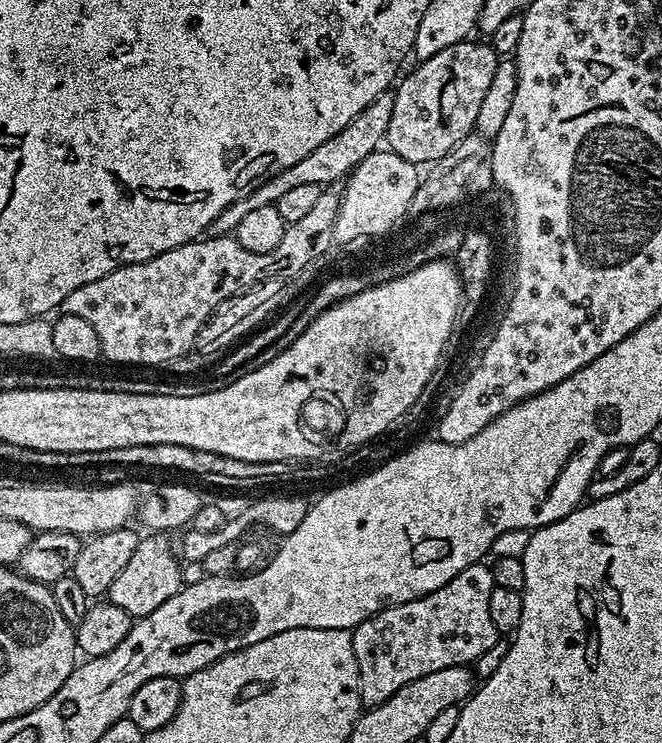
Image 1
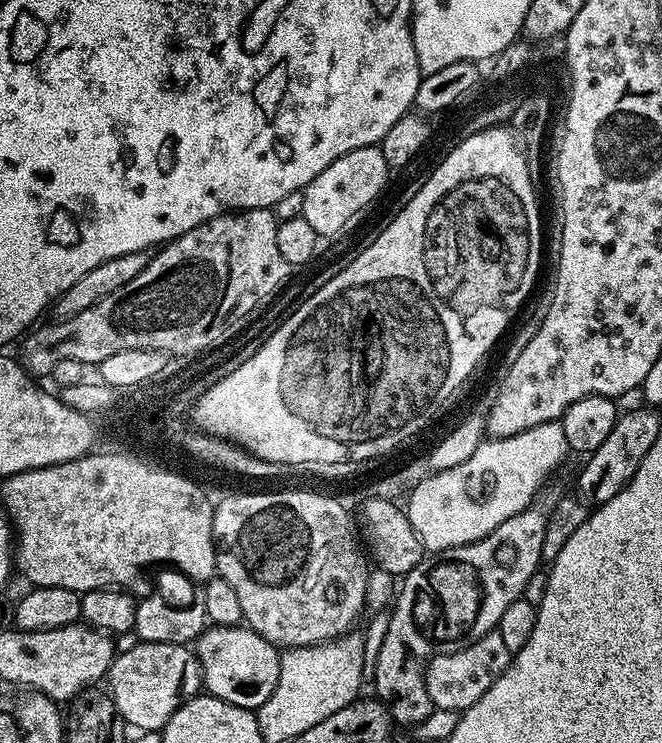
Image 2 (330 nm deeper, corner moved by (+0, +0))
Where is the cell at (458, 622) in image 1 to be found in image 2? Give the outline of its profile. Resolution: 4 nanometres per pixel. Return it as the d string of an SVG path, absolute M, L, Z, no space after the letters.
M495 630L457 648L460 648L457 652L445 651L433 656L424 667L424 681L433 708L461 713L465 708L474 706L474 702L478 702L478 698L482 698L482 694L490 690L493 682L508 669L514 654L506 650L502 634Z

